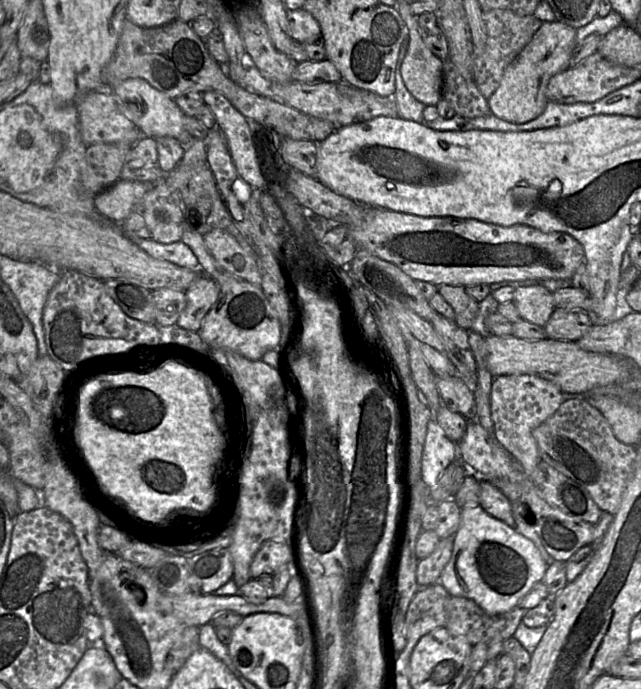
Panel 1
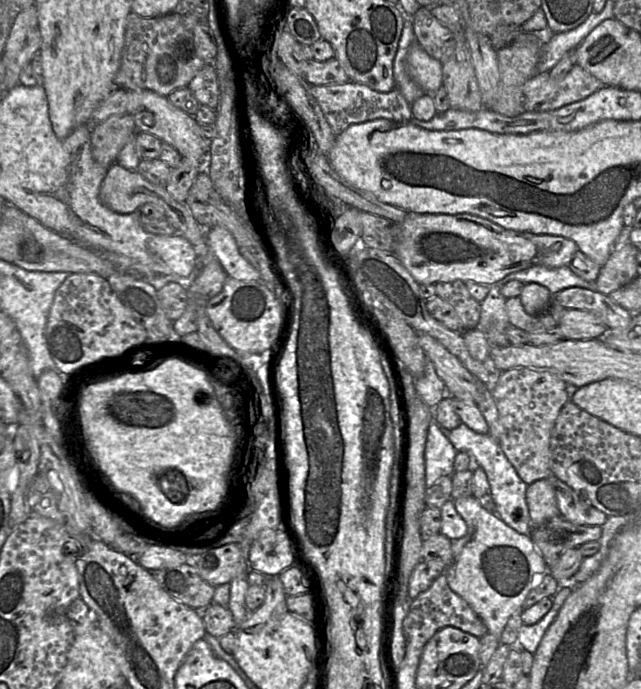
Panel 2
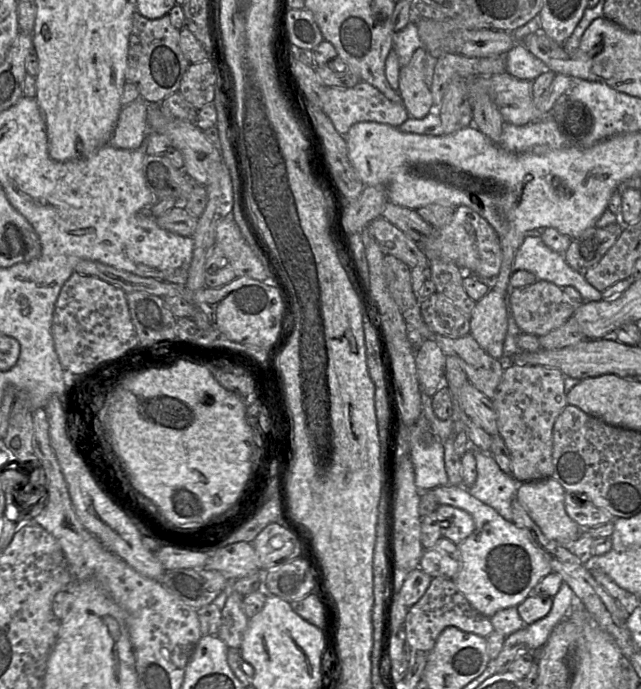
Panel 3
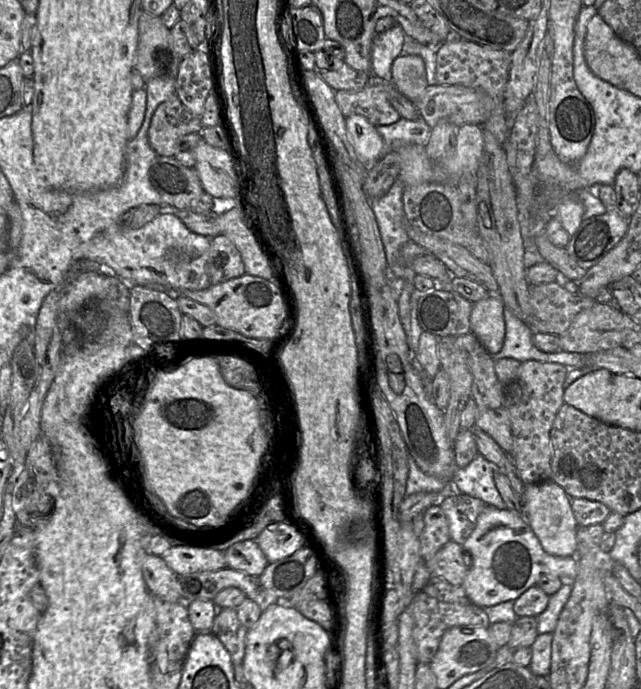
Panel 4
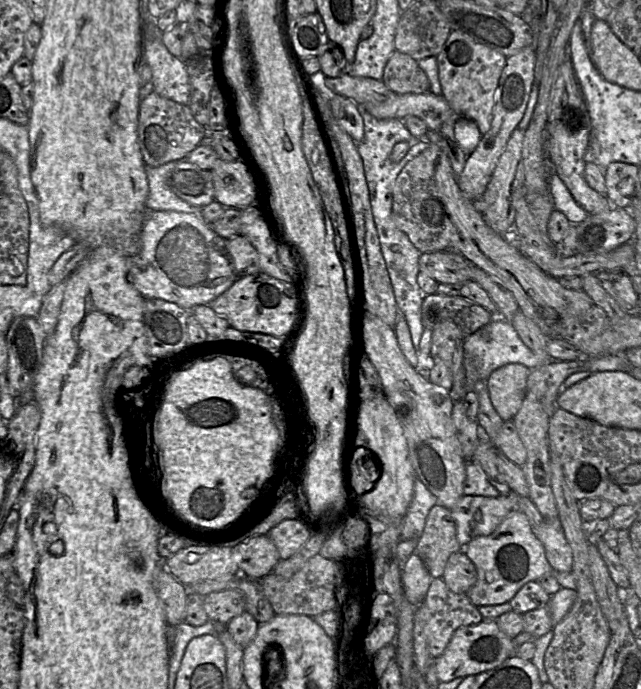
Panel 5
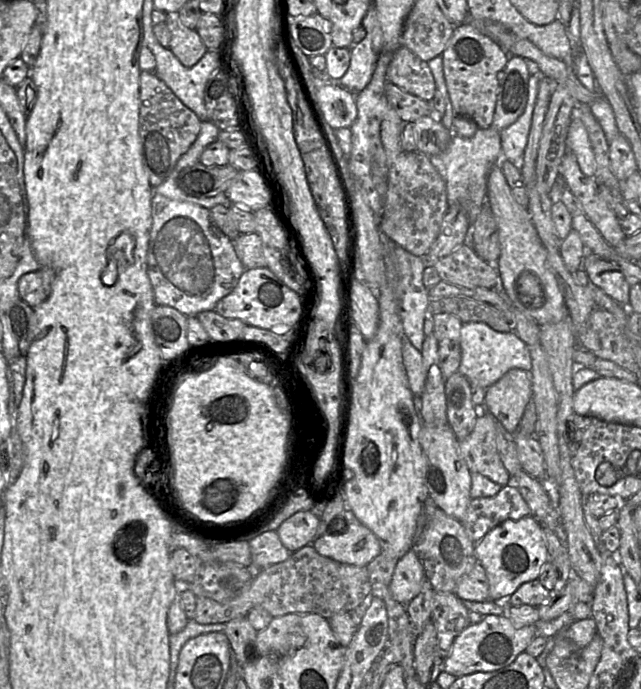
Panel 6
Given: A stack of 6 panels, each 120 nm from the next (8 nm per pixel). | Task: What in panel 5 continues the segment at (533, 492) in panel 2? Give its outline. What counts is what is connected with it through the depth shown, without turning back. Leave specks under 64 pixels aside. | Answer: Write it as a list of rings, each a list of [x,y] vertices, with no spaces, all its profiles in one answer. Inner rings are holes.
[[[559,518],[545,519],[539,526],[534,526],[533,531],[543,544],[546,559],[551,567],[558,572],[571,572],[572,550],[566,540]]]

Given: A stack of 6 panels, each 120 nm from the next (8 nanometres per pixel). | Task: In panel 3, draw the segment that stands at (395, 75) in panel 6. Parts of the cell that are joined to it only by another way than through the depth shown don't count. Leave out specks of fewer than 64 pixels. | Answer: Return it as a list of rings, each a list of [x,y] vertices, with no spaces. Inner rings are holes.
[[[417,49],[410,62],[400,68],[398,92],[410,117],[421,119],[432,112],[432,95],[425,80],[425,50]]]

